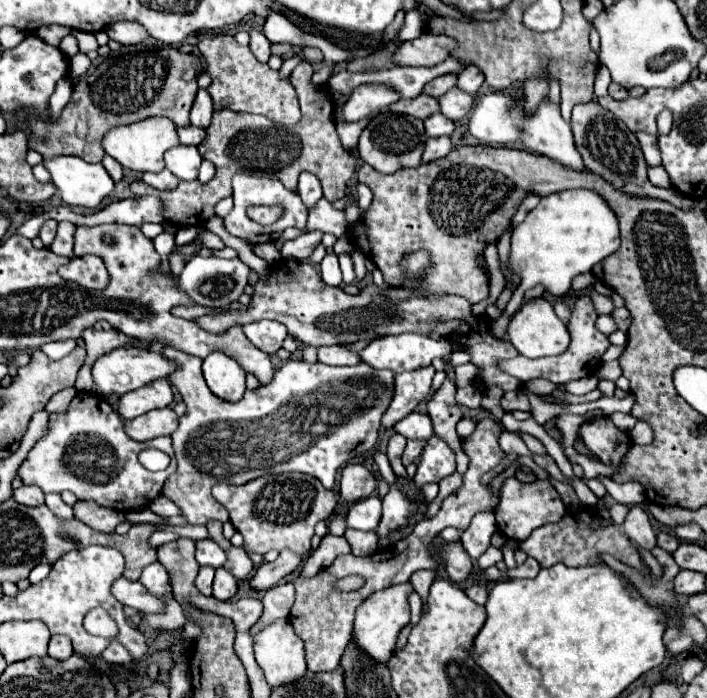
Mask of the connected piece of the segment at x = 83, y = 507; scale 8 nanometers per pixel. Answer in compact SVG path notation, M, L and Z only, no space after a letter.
M77 502L73 506L75 510L75 518L81 520L83 524L87 524L89 528L97 530L97 532L115 532L117 524L125 522L125 516L117 510L111 508L103 508L95 502Z

